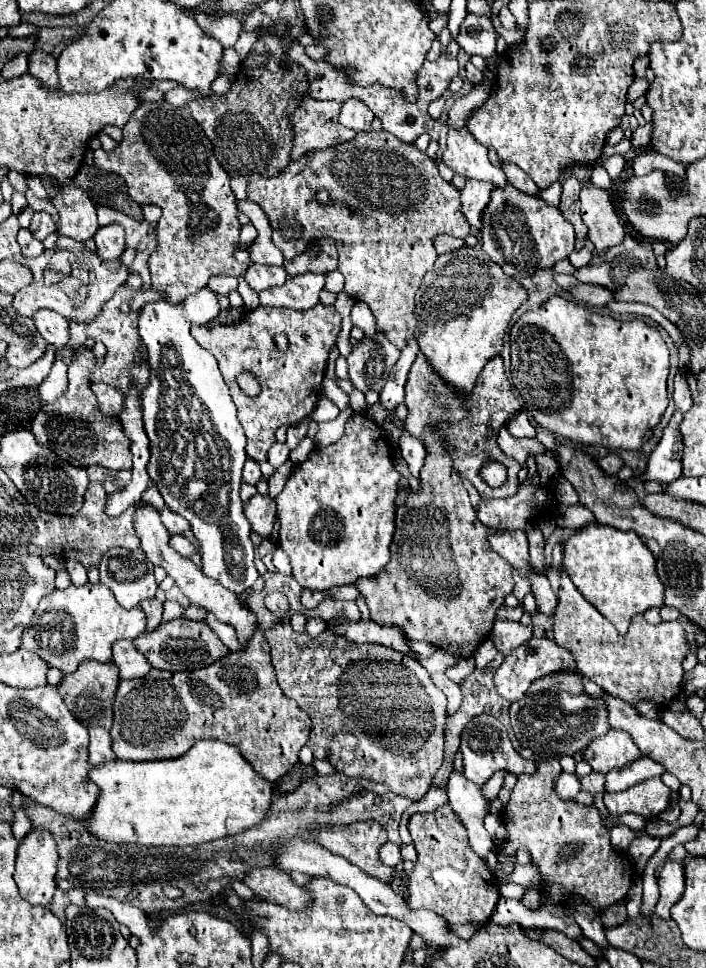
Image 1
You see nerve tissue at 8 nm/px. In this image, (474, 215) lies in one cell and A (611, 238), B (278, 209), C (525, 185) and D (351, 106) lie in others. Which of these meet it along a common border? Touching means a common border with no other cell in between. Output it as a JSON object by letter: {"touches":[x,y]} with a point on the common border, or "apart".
{"A":"apart","B":{"touches":[463,213]},"C":"apart","D":"apart"}

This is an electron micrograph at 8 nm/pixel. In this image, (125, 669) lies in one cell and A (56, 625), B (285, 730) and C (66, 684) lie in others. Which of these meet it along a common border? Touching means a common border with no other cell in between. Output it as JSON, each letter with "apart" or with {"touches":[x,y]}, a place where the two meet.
{"A":{"touches":[112,646]},"B":{"touches":[135,677]},"C":{"touches":[117,669]}}

